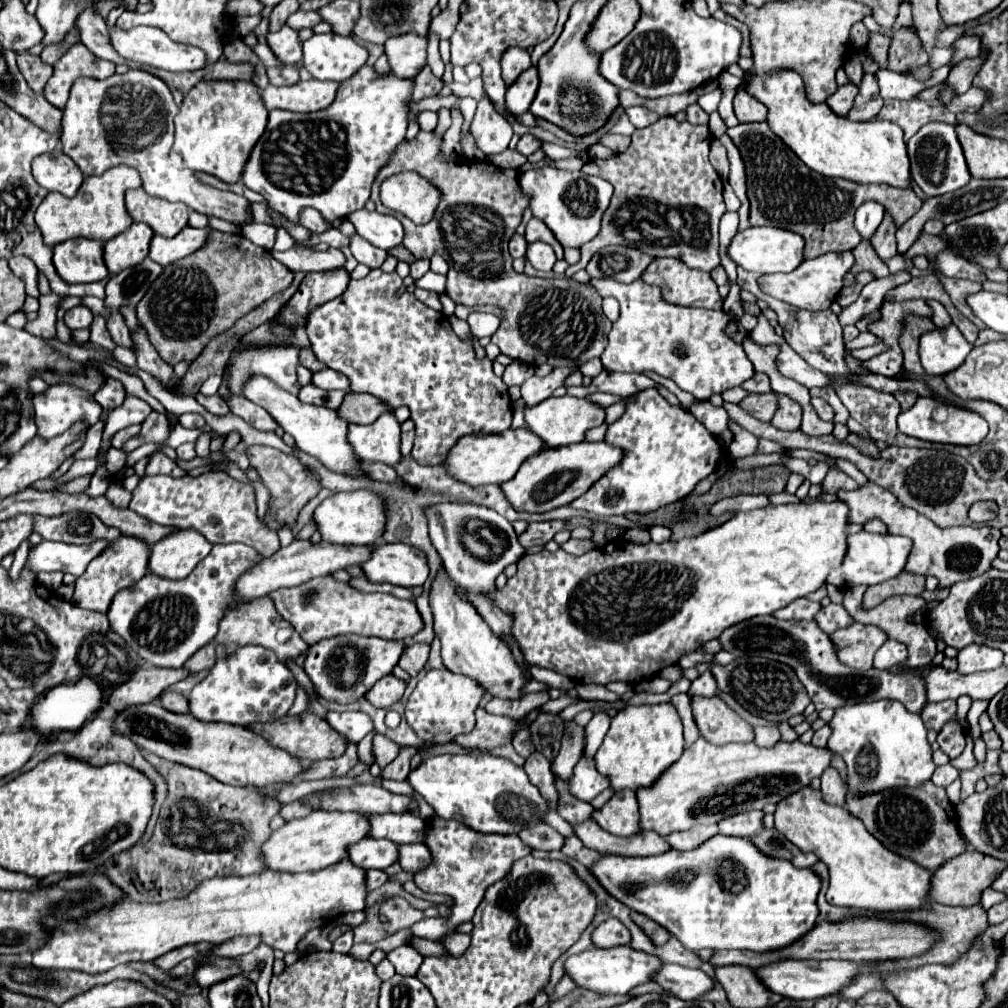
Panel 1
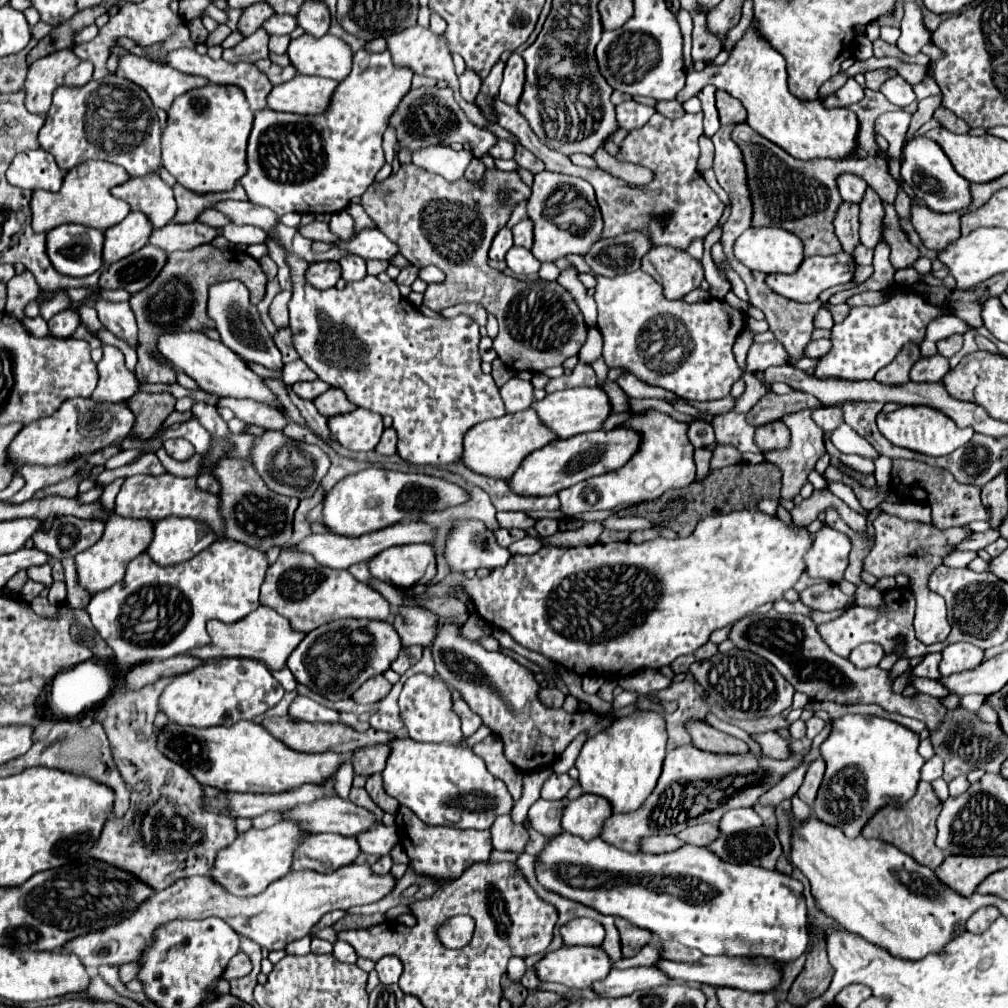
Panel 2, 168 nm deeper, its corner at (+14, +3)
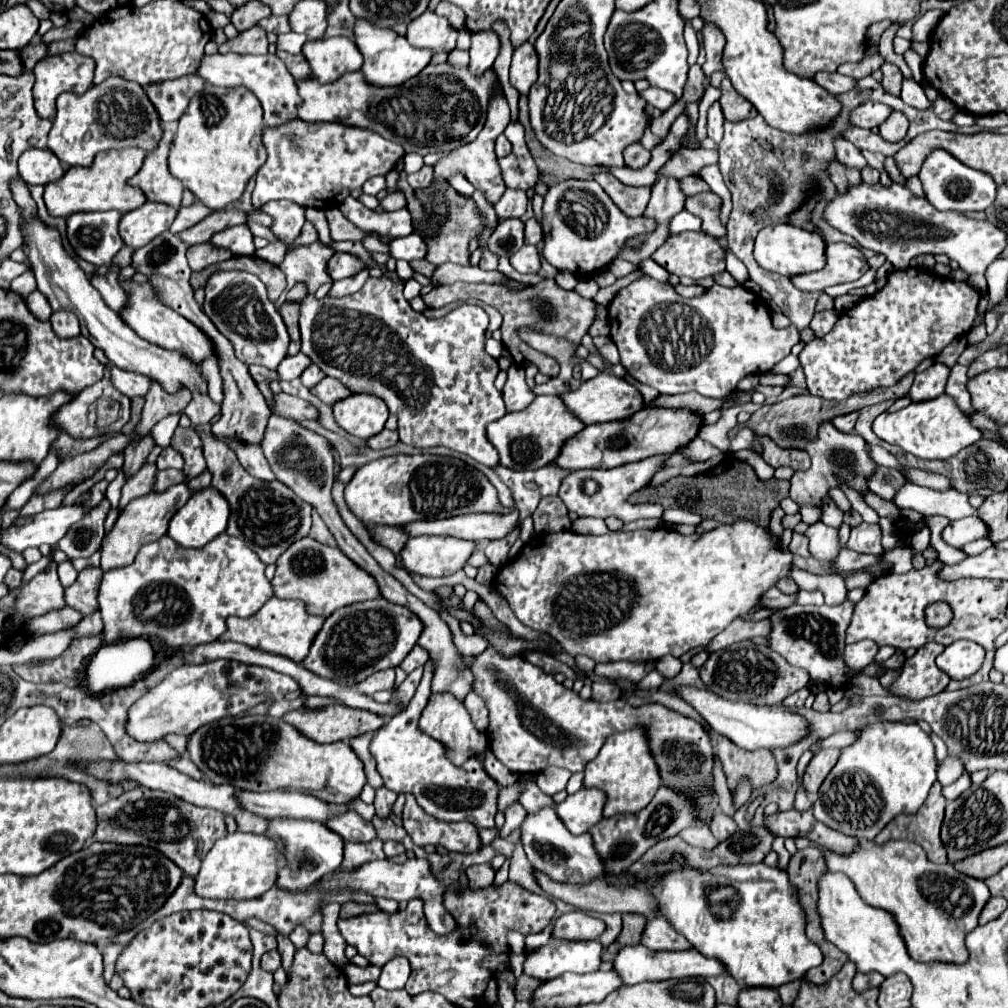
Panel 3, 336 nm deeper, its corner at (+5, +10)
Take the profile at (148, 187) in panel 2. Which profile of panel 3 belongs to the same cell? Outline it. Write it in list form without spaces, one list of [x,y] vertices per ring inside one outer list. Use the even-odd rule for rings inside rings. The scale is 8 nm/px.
[[[165,131],[155,153],[151,153],[151,157],[145,157],[143,167],[139,169],[137,175],[129,179],[129,185],[139,187],[149,201],[179,207],[183,185],[169,173],[169,165],[167,165],[171,141],[173,141],[173,133]]]

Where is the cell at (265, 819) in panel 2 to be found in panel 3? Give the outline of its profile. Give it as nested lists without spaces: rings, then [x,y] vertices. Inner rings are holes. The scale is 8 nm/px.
[[[241,809],[239,813],[235,813],[239,831],[253,831],[253,833],[263,833],[269,827],[269,819],[249,811],[249,809]]]

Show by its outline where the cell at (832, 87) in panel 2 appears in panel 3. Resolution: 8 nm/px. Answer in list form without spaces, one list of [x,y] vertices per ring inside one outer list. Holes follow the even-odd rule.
[[[879,53],[871,55],[871,57],[865,57],[863,61],[855,63],[855,65],[839,65],[839,73],[841,75],[847,75],[847,77],[853,77],[853,79],[861,79],[861,77],[867,77],[871,75],[873,71],[877,71],[881,65],[883,65],[883,57]]]

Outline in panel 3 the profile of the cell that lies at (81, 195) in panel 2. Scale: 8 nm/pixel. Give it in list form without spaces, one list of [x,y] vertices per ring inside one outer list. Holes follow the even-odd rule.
[[[111,149],[95,155],[93,165],[89,167],[69,167],[63,179],[45,185],[45,205],[51,217],[69,217],[77,211],[109,211],[115,209],[121,215],[141,207],[147,199],[141,189],[127,185],[127,179],[133,177],[143,165],[145,153],[139,149]]]

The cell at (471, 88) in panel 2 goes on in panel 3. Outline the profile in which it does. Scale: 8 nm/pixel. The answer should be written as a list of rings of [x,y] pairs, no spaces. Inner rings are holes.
[[[493,31],[487,33],[473,33],[471,37],[471,63],[469,63],[469,71],[475,77],[481,77],[487,69],[493,67],[493,61],[499,53],[499,37]]]

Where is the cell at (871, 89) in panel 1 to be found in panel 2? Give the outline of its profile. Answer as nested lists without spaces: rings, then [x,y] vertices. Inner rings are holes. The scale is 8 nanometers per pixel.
[[[850,78],[838,92],[826,96],[824,104],[826,104],[826,108],[834,108],[834,106],[844,108],[844,106],[850,106],[850,104],[862,100],[862,96],[864,96],[864,88],[854,78]]]

